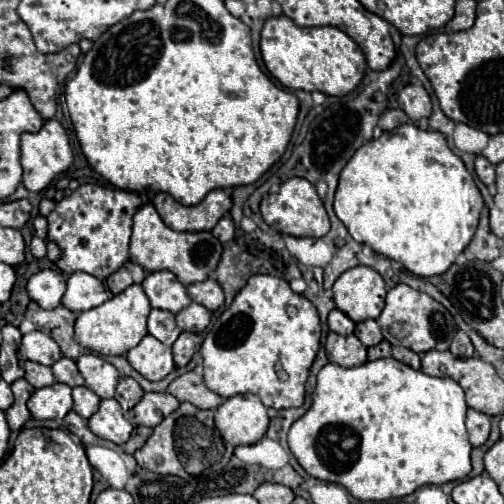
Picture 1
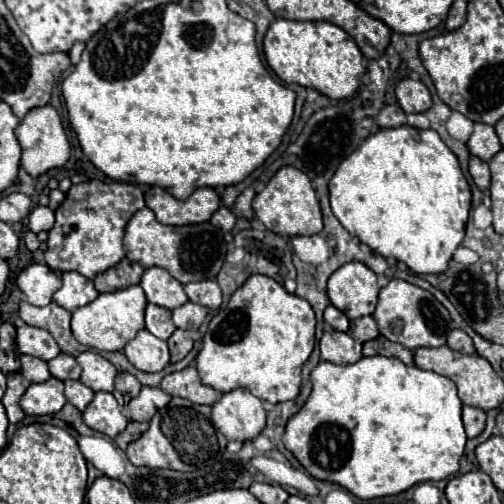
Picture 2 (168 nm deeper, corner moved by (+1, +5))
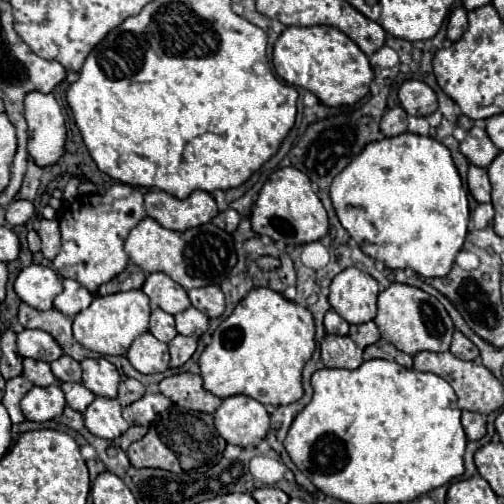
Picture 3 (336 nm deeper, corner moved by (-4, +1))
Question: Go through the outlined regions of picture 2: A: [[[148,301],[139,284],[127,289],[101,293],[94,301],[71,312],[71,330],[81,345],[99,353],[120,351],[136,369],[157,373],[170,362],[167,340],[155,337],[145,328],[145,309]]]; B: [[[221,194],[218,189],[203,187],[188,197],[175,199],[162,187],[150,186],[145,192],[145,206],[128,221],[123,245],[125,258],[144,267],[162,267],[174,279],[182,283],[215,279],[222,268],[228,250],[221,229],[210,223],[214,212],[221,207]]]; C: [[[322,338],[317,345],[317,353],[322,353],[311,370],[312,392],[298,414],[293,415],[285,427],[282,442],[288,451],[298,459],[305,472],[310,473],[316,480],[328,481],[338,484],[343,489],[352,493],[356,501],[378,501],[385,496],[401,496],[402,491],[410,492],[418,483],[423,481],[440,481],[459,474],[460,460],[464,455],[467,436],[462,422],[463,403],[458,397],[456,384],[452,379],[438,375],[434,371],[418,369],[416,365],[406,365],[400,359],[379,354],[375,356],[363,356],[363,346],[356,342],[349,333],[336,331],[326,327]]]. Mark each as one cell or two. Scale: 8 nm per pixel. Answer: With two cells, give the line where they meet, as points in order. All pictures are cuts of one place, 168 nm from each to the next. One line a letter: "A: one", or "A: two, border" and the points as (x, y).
A: two, border (144, 328), (123, 347), (123, 351)
B: two, border (145, 206), (164, 224), (179, 226), (197, 222), (208, 222)
C: two, border (363, 356), (349, 364), (337, 364), (330, 360), (319, 359)

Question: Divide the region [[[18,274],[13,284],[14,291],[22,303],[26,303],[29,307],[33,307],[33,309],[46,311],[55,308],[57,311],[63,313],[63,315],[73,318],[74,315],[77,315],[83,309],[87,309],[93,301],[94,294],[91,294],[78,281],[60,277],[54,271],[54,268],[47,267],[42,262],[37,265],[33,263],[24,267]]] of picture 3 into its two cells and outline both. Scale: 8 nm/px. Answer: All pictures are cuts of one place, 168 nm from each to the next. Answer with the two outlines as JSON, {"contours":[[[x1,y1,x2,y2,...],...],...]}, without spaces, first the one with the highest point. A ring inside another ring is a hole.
{"contours":[[[42,262,24,267,18,274,13,284,18,299,33,309,52,309,55,297,64,289,64,278]],[[64,278,63,287,62,293,59,293,53,301,53,308,63,315,73,318,91,305,94,294,91,294,75,279]]]}

